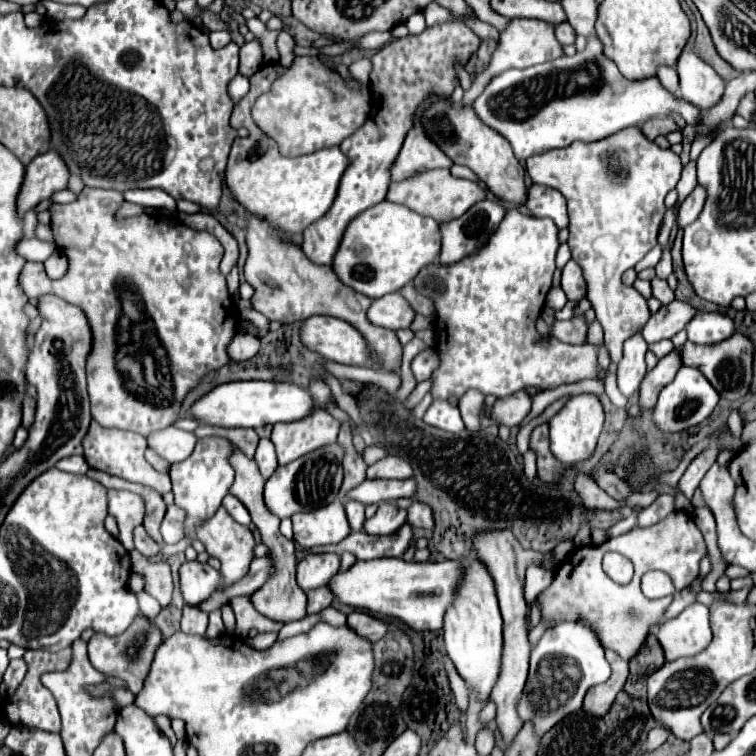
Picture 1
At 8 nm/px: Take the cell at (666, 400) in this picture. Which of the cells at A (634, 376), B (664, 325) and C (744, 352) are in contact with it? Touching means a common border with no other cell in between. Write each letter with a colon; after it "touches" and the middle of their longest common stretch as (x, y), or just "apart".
A: apart
B: apart
C: touches (704, 377)

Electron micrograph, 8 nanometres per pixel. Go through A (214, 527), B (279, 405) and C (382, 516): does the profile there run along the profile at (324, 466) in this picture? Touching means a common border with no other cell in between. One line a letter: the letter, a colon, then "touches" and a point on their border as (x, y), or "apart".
A: apart
B: apart
C: apart

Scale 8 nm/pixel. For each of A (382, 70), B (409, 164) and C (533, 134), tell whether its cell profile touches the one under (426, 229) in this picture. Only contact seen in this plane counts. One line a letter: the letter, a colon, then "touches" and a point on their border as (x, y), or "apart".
A: touches (348, 225)
B: apart
C: apart

